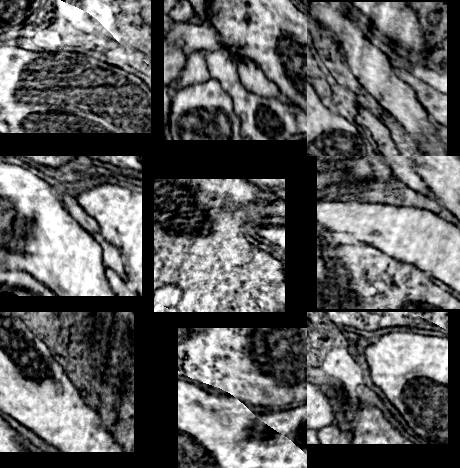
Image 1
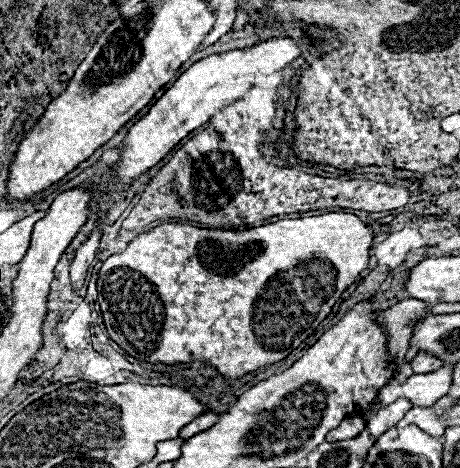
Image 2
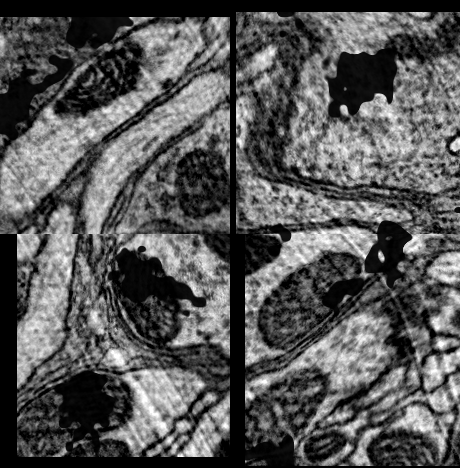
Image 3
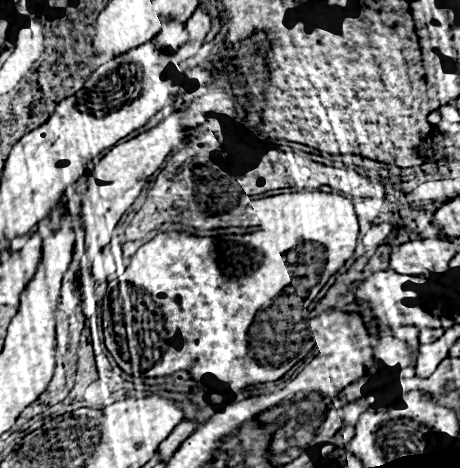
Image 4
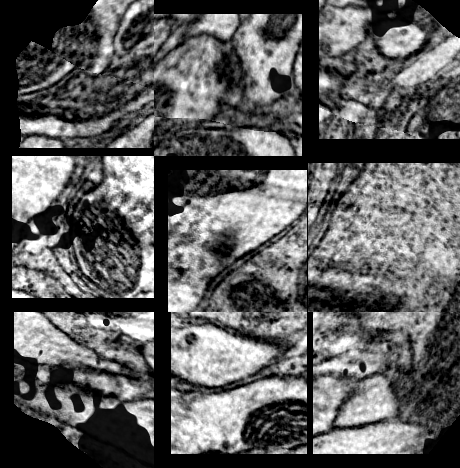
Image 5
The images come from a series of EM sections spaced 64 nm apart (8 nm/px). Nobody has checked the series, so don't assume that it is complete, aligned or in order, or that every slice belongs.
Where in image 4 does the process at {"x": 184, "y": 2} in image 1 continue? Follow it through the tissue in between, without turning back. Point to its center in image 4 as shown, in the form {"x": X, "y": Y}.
{"x": 428, "y": 334}

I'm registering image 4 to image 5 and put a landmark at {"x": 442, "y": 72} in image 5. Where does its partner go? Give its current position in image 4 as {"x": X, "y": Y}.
{"x": 448, "y": 173}

